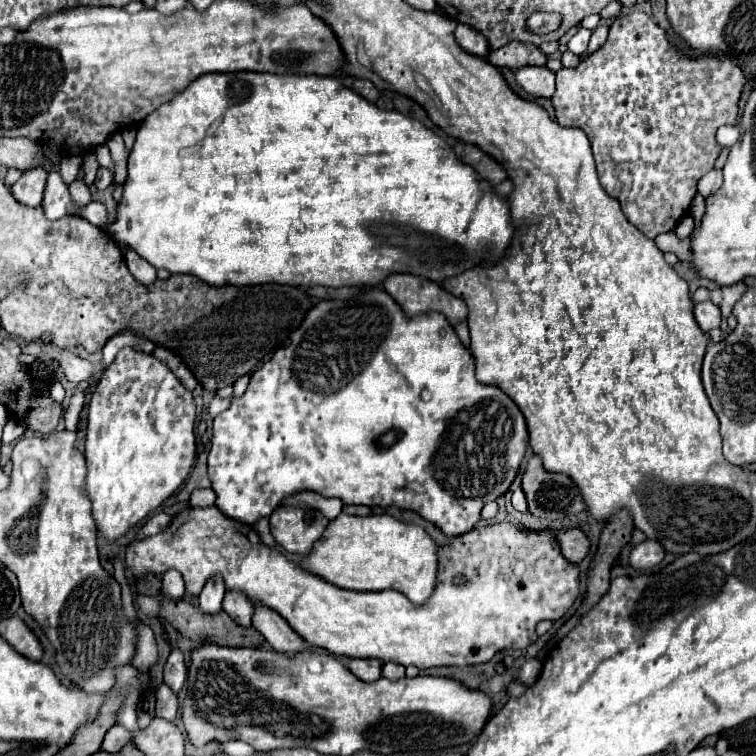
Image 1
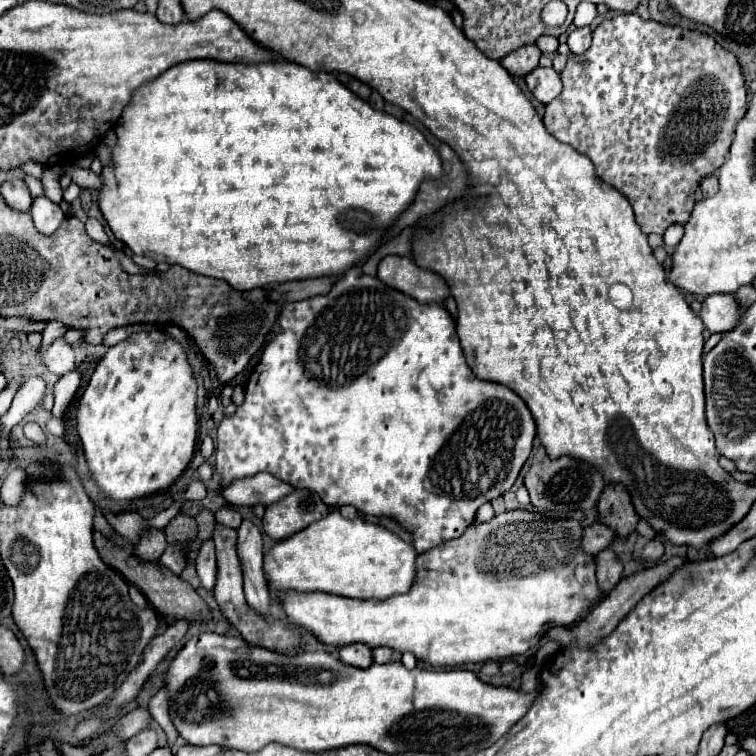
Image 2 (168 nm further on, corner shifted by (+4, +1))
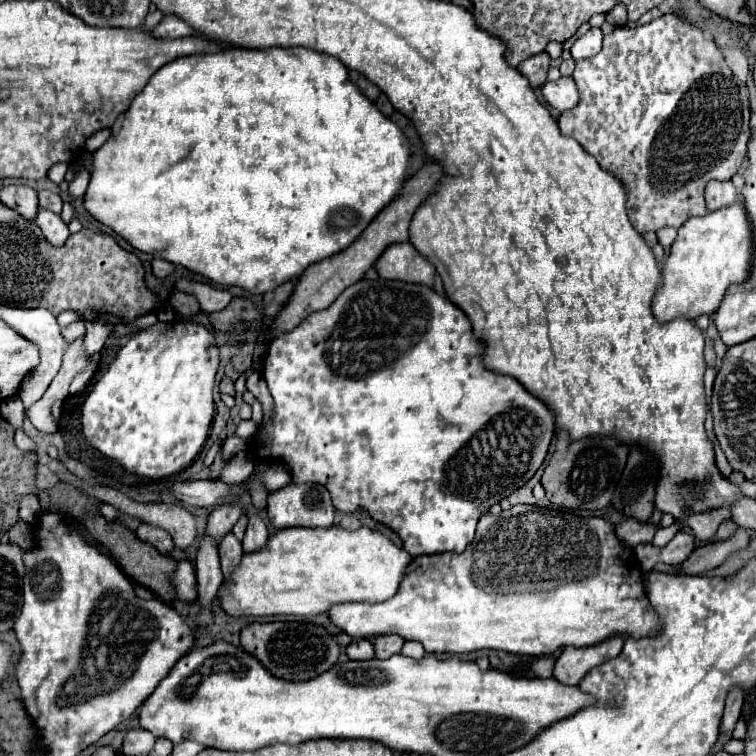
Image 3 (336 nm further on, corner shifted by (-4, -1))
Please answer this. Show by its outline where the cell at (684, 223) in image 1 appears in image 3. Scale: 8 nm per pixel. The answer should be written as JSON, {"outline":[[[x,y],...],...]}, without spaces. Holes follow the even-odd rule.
{"outline":[[[664,227],[664,229],[660,229],[656,235],[658,235],[658,241],[660,241],[660,245],[662,245],[664,249],[670,249],[678,233],[676,233],[676,229],[672,229],[672,227]]]}

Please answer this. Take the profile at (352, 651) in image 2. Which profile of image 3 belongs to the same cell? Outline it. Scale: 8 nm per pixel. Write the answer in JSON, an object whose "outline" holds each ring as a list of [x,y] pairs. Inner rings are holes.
{"outline":[[[354,639],[348,647],[346,647],[346,655],[350,659],[356,659],[356,661],[366,661],[366,659],[372,659],[374,657],[374,645],[370,639]]]}

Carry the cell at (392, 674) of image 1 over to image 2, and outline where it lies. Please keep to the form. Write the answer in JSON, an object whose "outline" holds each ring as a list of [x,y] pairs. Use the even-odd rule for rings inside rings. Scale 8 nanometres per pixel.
{"outline":[[[378,647],[374,649],[374,661],[376,663],[390,663],[390,661],[398,661],[402,655],[398,651],[392,651],[388,647]]]}

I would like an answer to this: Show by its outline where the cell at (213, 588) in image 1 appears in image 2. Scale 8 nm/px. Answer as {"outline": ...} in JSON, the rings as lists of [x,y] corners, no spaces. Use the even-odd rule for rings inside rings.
{"outline":[[[206,539],[196,557],[196,571],[204,589],[212,591],[216,583],[216,557],[214,557],[214,541]]]}

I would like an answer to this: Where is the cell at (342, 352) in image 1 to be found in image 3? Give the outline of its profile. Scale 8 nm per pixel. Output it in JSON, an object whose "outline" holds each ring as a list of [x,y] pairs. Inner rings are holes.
{"outline":[[[362,279],[344,289],[330,307],[308,315],[298,327],[282,333],[270,343],[264,365],[264,381],[268,383],[270,395],[274,399],[274,409],[268,421],[262,423],[260,431],[254,435],[252,449],[258,459],[278,459],[288,465],[294,483],[324,485],[330,491],[332,503],[338,511],[352,513],[358,507],[368,509],[372,519],[388,525],[400,535],[406,551],[412,557],[444,551],[462,553],[466,545],[474,539],[478,519],[486,515],[494,503],[500,503],[538,471],[554,435],[554,415],[550,413],[550,409],[540,399],[530,395],[514,377],[496,375],[484,369],[480,353],[482,345],[474,339],[472,325],[464,311],[448,299],[440,297],[434,289],[404,281]]]}

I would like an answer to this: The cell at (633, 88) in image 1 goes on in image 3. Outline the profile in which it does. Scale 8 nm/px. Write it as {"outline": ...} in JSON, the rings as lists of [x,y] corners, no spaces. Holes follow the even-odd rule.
{"outline":[[[662,15],[660,19],[654,19],[646,25],[640,27],[616,27],[612,33],[604,35],[604,47],[598,55],[590,57],[590,59],[580,59],[576,61],[576,69],[572,79],[576,81],[578,93],[580,93],[580,101],[576,105],[576,109],[564,111],[558,117],[558,127],[560,133],[566,137],[576,139],[582,149],[586,153],[590,153],[600,165],[602,169],[614,173],[626,187],[628,191],[628,215],[632,225],[636,227],[638,233],[648,233],[648,231],[658,231],[662,227],[674,227],[680,229],[690,217],[694,215],[704,215],[708,213],[706,203],[704,203],[704,187],[708,181],[718,179],[718,181],[728,181],[740,167],[744,155],[746,155],[746,143],[750,139],[750,125],[748,125],[748,117],[750,117],[750,107],[748,107],[748,91],[746,85],[730,71],[722,51],[718,49],[718,45],[704,37],[704,33],[696,27],[690,27],[688,23],[684,23],[680,17],[676,15]]]}

